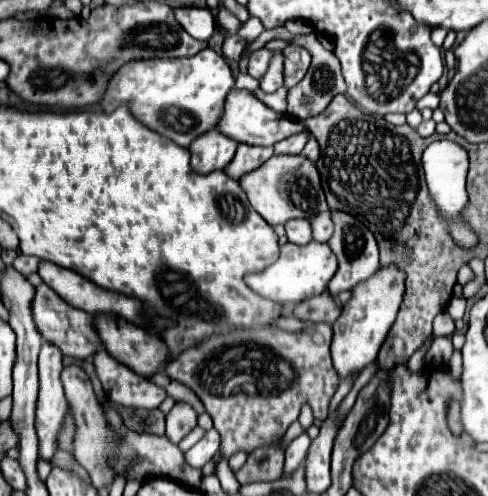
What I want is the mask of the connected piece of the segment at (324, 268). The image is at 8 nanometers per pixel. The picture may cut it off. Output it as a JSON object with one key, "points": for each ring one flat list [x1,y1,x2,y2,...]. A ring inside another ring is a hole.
{"points":[[311,240,307,246,295,246,287,242,285,246,281,246,281,256,275,264,271,264,261,274,249,274,245,280,257,294,289,308,327,290,327,284,335,272,337,272,337,258,335,254,331,254,329,244]]}

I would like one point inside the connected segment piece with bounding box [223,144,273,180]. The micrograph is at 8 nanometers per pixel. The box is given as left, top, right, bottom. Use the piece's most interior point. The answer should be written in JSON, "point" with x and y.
{"point":[248,158]}

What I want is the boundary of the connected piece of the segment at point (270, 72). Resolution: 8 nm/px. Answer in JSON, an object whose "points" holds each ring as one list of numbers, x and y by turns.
{"points":[[275,50,275,58,271,58,271,66,267,68,267,74,259,80,263,92,275,92,279,86,283,86,283,52]]}

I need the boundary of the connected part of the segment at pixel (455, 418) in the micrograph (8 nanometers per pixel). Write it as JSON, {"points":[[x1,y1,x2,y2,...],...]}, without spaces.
{"points":[[451,402,451,406,449,406,449,428,455,432,455,434,461,434,461,430,463,430,463,426,459,426,459,404,455,404,455,402]]}

